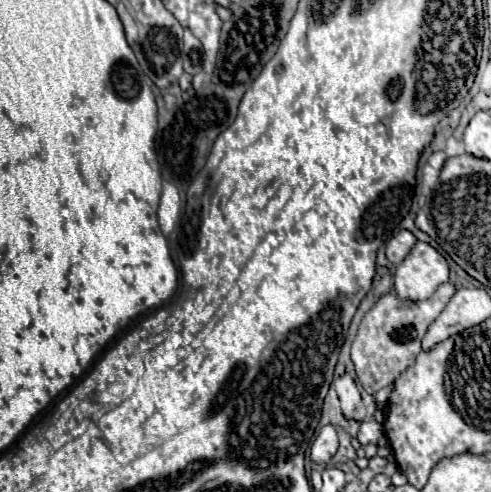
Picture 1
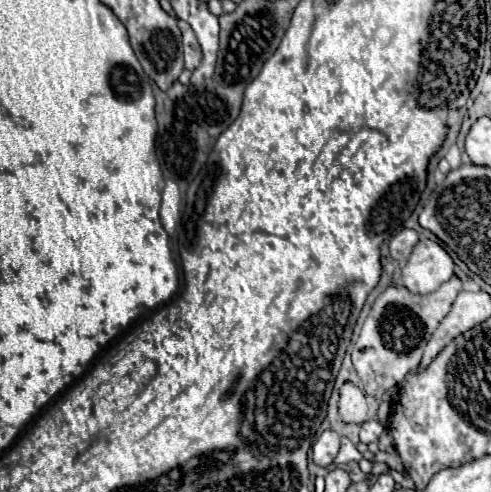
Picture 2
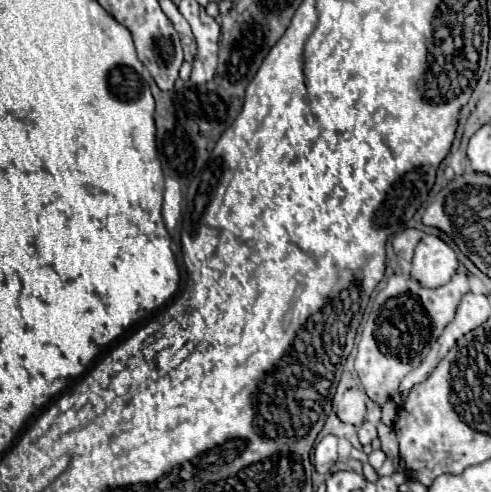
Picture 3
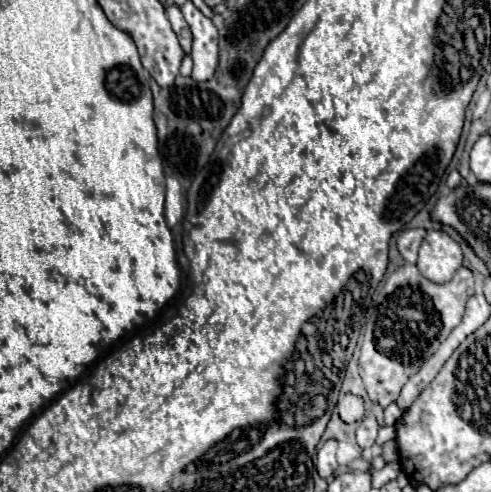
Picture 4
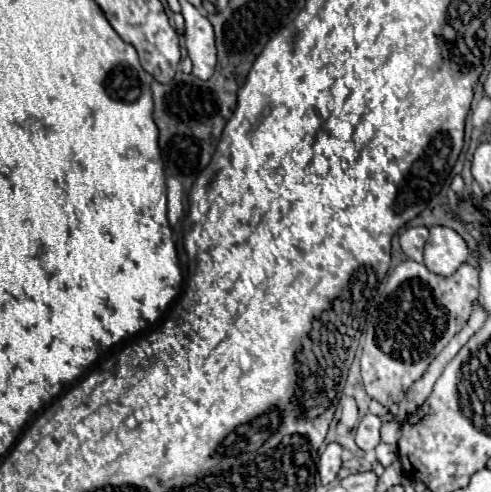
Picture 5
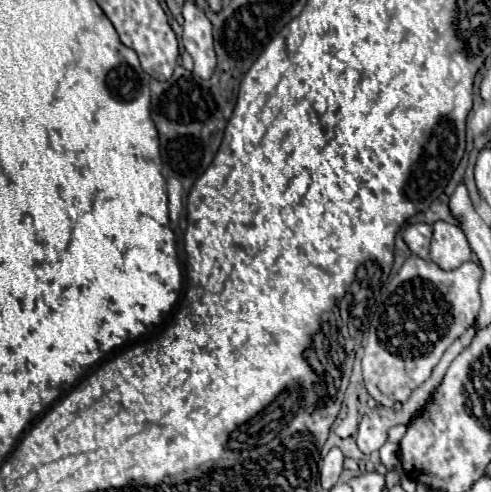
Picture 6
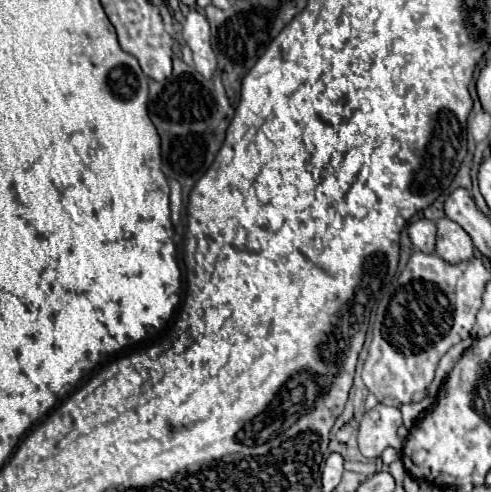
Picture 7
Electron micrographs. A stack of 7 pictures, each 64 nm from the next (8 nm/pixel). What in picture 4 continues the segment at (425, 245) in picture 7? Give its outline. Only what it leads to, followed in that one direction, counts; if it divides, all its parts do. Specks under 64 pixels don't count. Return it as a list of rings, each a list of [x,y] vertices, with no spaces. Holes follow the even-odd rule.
[[[408,228],[408,230],[402,230],[398,234],[396,244],[398,244],[398,250],[400,250],[400,254],[402,254],[402,258],[406,262],[416,264],[416,260],[418,260],[418,248],[420,248],[424,236],[426,236],[424,228]]]

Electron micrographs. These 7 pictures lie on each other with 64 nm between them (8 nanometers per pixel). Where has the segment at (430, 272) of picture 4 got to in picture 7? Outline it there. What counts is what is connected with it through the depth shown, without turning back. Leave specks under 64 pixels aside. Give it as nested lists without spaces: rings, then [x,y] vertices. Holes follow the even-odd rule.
[[[440,218],[436,222],[438,226],[438,238],[436,238],[436,252],[440,258],[444,258],[450,264],[470,260],[474,256],[474,244],[468,232],[460,228],[454,220]]]

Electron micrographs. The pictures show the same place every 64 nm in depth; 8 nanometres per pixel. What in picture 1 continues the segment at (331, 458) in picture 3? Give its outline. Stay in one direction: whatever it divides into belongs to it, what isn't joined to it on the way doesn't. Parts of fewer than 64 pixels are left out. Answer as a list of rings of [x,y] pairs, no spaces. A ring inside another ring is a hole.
[[[324,426],[320,434],[316,436],[312,448],[310,448],[310,458],[316,464],[328,464],[332,456],[338,450],[338,434],[334,426]]]

